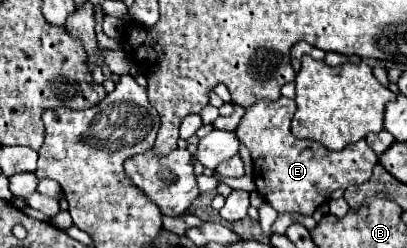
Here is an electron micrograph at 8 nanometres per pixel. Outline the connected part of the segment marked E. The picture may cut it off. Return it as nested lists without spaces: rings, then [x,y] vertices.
[[[281,97],[279,101],[257,101],[249,107],[237,125],[239,141],[251,151],[255,185],[265,203],[277,213],[313,215],[313,211],[329,199],[335,189],[361,185],[369,181],[371,169],[377,163],[377,153],[365,139],[347,145],[341,151],[325,149],[313,141],[301,141],[291,135],[291,119],[295,115],[295,101]]]

